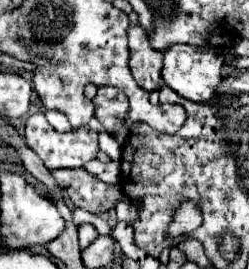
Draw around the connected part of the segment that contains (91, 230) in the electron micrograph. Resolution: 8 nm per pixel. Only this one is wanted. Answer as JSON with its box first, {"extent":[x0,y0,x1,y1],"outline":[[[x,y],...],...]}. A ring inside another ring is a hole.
{"extent":[78,223,98,249],"outline":[[[90,223],[80,225],[80,227],[78,227],[78,231],[80,231],[80,247],[82,247],[82,249],[86,249],[86,245],[90,245],[90,243],[98,237],[96,227],[94,227],[94,225],[90,225]]]}

